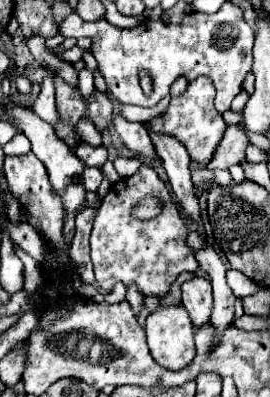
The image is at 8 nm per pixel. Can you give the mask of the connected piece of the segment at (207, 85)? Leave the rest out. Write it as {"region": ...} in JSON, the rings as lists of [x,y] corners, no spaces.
{"region":[[[199,76],[197,80],[189,82],[185,94],[171,98],[165,114],[147,122],[151,132],[161,132],[165,136],[173,136],[173,138],[181,140],[181,144],[185,144],[193,164],[203,166],[203,168],[209,164],[209,160],[213,160],[213,152],[217,150],[217,144],[221,142],[221,136],[225,134],[225,128],[227,128],[223,114],[215,110],[213,96],[215,96],[213,82],[205,76]]]}

